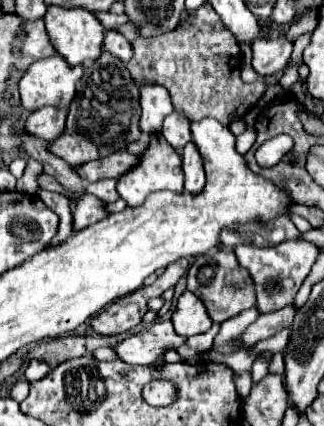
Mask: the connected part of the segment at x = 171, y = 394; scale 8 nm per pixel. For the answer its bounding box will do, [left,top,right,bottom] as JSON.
[143,380,175,406]

